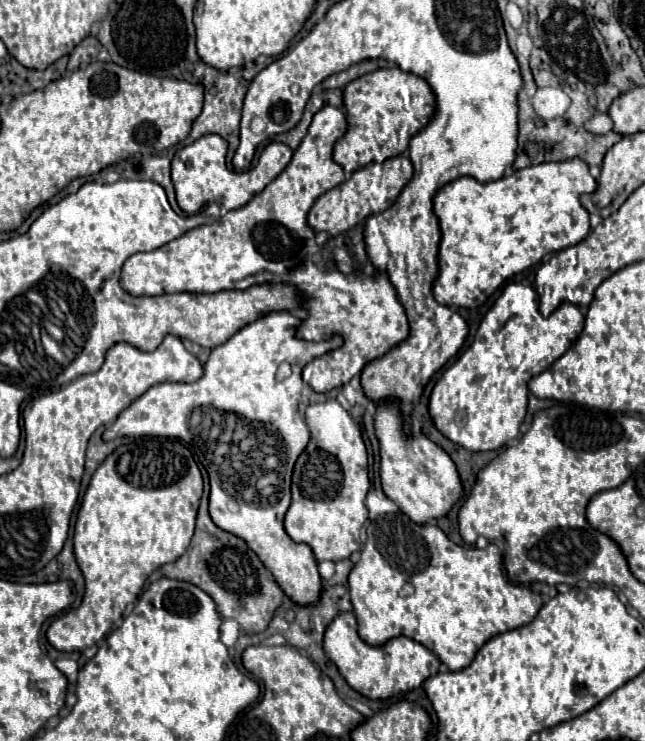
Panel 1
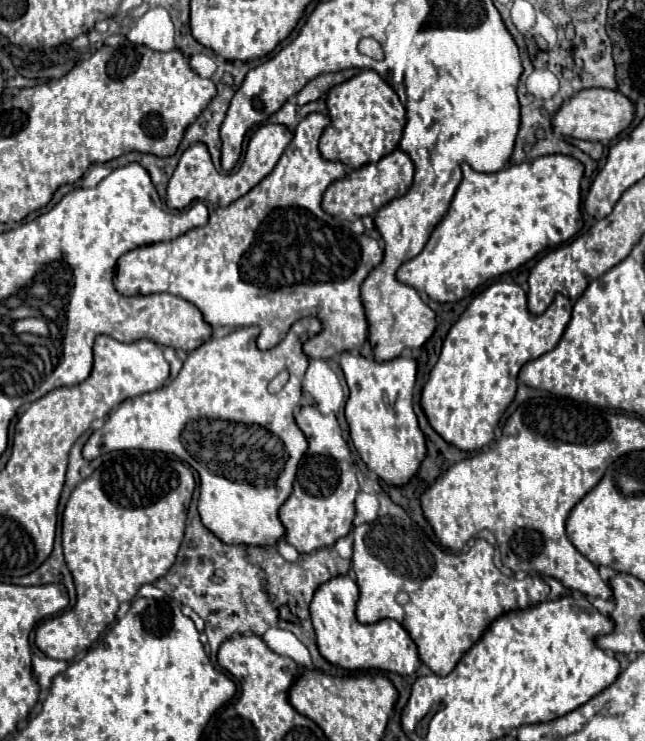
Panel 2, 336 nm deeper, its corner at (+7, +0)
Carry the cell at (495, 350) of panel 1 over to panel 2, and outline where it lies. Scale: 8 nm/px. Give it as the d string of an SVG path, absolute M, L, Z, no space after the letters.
M495 281L487 289L483 289L449 329L449 333L443 341L439 361L433 367L429 381L423 387L421 407L423 407L431 427L447 443L451 443L463 451L477 451L493 441L493 431L499 425L501 415L505 413L505 409L509 407L509 403L515 397L519 369L527 361L537 359L543 353L551 351L559 343L559 339L571 319L571 301L565 295L557 295L555 301L549 305L549 309L541 315L533 315L527 309L525 301L527 301L525 291L515 283Z

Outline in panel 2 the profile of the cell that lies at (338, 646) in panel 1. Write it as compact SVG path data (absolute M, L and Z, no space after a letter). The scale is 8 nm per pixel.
M337 575L325 581L313 595L311 619L317 633L317 647L321 655L343 669L379 669L393 671L399 675L413 675L421 665L417 647L409 633L395 619L381 619L371 625L363 625L355 619L355 603L359 597L359 587L353 577Z

